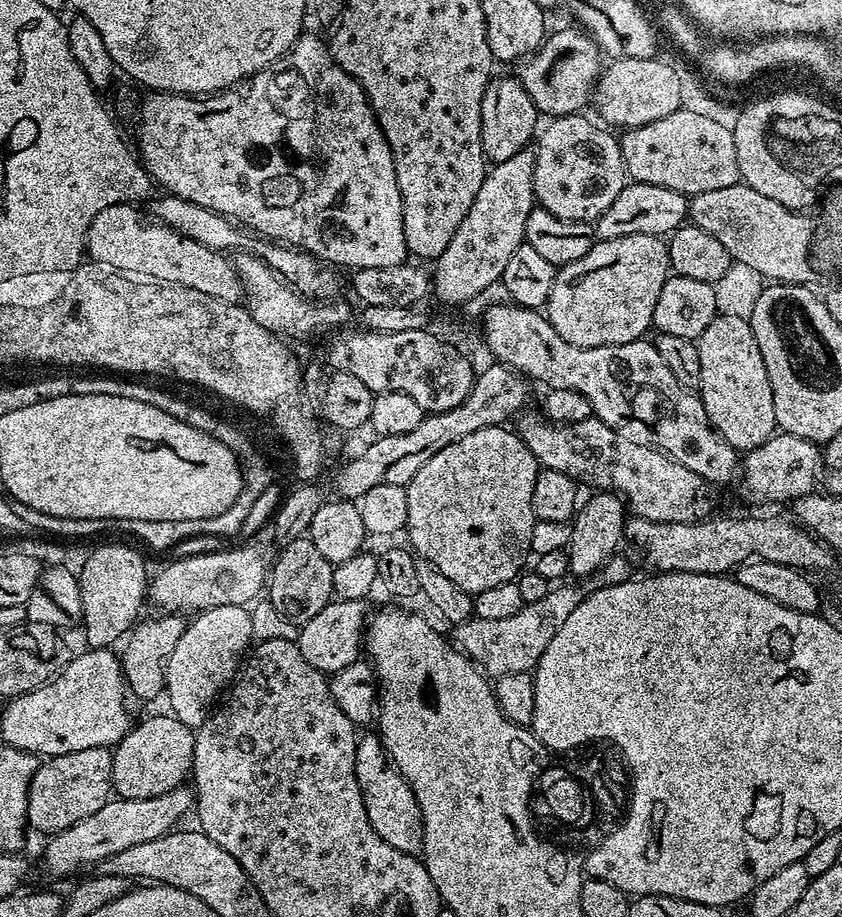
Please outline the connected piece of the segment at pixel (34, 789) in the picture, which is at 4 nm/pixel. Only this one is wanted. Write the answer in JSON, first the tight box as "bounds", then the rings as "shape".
{"bounds":[27,749,112,834],"shape":[[[109,749],[74,750],[70,754],[45,759],[28,783],[27,827],[37,828],[40,832],[48,832],[47,834],[61,832],[74,826],[74,822],[82,822],[82,818],[90,818],[90,814],[102,810],[102,806],[108,803],[112,795],[112,752]]]}

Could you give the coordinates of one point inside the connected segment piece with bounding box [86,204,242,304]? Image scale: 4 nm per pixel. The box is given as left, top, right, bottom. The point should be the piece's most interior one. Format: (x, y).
(119, 238)

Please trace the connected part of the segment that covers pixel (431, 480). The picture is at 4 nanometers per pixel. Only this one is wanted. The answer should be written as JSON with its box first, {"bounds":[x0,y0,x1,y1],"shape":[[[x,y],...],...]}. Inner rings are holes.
{"bounds":[406,426,540,594],"shape":[[[508,426],[474,430],[474,434],[466,434],[466,438],[454,442],[454,446],[446,446],[446,450],[438,450],[438,454],[434,454],[434,458],[430,458],[430,462],[426,462],[426,466],[422,466],[422,470],[418,470],[418,474],[414,474],[412,481],[406,485],[408,490],[406,537],[408,536],[409,542],[407,541],[407,543],[410,545],[411,551],[419,559],[429,560],[435,568],[442,570],[442,574],[446,574],[446,578],[450,578],[450,582],[454,582],[454,586],[462,586],[462,590],[473,594],[482,590],[490,590],[490,586],[502,586],[502,582],[516,580],[525,567],[523,565],[524,559],[530,556],[532,552],[530,534],[537,522],[534,514],[534,482],[537,474],[540,473],[540,469],[534,454],[530,454],[530,450],[524,445],[522,438]]]}

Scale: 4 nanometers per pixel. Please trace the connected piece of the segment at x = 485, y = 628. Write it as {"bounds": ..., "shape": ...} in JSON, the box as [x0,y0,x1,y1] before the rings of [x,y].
{"bounds":[455,583,585,678],"shape":[[[568,583],[553,587],[541,601],[525,604],[522,610],[518,610],[518,614],[510,618],[502,618],[499,622],[473,618],[455,625],[456,647],[492,678],[515,672],[532,672],[546,646],[550,646],[550,638],[554,638],[558,626],[562,626],[562,622],[566,622],[566,618],[570,618],[570,614],[574,614],[576,607],[584,601],[585,589],[575,588]]]}

